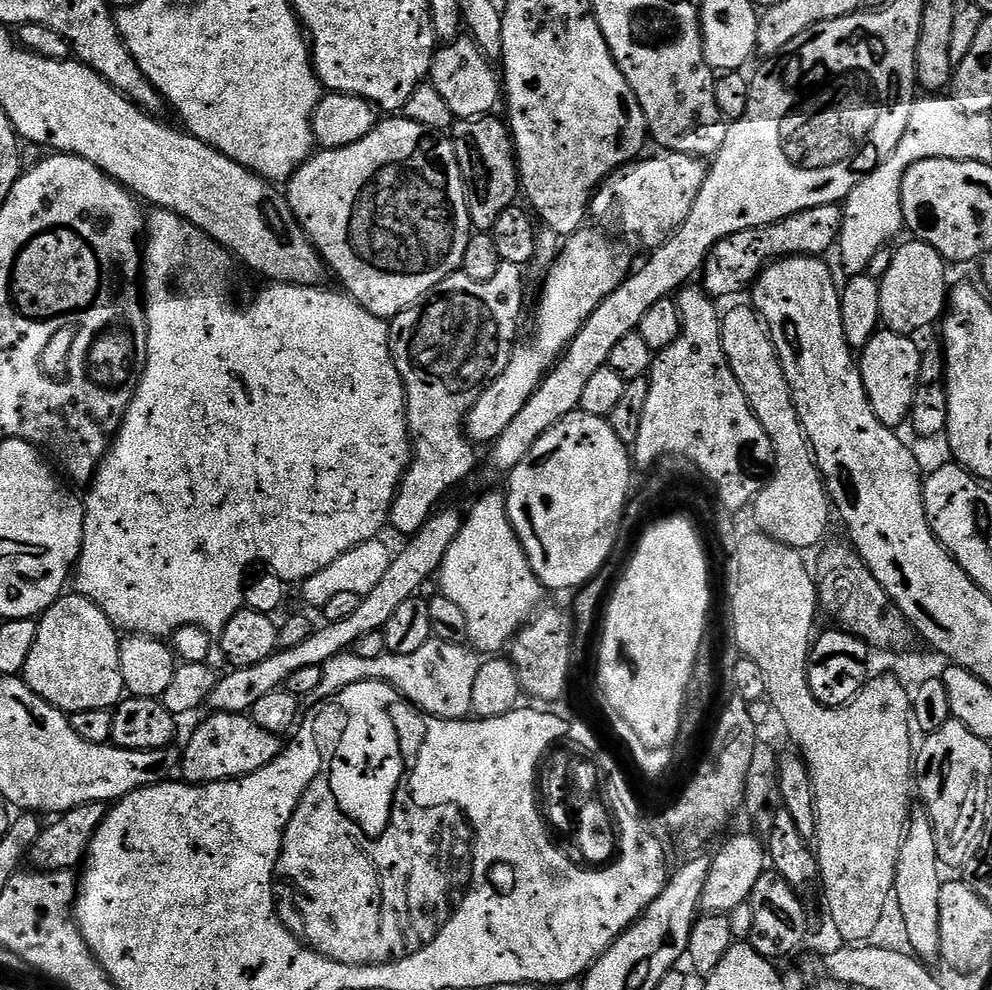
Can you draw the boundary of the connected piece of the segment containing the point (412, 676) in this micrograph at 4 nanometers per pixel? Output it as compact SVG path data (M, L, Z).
M435 638L428 640L426 646L414 650L414 654L401 656L385 654L378 658L362 658L355 650L349 650L330 658L330 662L322 665L318 686L310 696L316 702L328 700L346 690L346 686L354 686L367 680L380 680L396 689L409 704L416 705L421 713L429 717L438 720L463 720L472 711L470 698L474 691L474 677L478 674L481 663L481 657L471 647Z

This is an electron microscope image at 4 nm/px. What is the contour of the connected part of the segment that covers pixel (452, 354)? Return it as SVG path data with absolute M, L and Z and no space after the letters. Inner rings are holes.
M521 265L498 266L498 274L490 282L474 282L474 278L457 270L432 289L419 304L412 304L392 317L388 329L388 345L392 361L404 383L404 409L408 419L408 439L412 442L412 458L388 510L388 524L404 538L420 532L432 517L440 499L455 484L460 484L476 468L477 445L468 438L466 425L470 410L478 398L506 370L517 347L516 327L524 308L524 276Z

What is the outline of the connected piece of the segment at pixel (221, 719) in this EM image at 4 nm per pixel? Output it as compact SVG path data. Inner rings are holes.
M218 712L208 714L208 717L193 730L192 737L188 740L188 745L182 748L179 771L184 772L183 779L187 783L201 786L213 784L219 780L238 780L241 776L254 774L258 770L262 770L262 766L274 762L274 758L278 758L281 751L281 737L262 730L262 726L258 726L253 722L251 715L238 712Z

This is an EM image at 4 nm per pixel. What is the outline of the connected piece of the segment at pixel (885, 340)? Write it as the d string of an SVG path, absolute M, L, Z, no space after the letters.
M881 330L866 342L866 346L859 353L858 363L860 365L860 377L864 383L866 394L870 398L870 406L878 418L888 428L893 430L899 429L899 424L904 424L912 416L912 403L914 394L918 386L918 374L922 370L920 367L920 357L922 355L921 345L916 345L917 341L910 336L899 336L896 332Z

